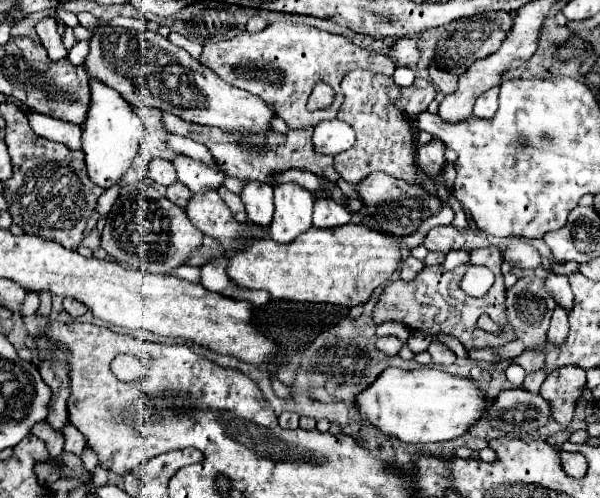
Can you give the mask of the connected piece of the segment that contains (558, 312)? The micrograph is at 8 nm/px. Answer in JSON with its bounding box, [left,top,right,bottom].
[549,305,569,343]

